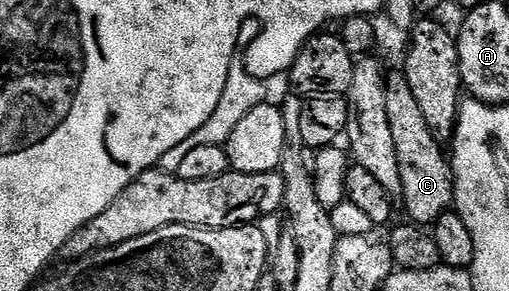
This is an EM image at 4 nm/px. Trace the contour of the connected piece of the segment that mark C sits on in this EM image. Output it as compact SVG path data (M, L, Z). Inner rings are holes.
M405 73L390 74L386 80L386 99L388 100L388 128L392 128L392 140L396 144L396 164L400 164L400 184L402 193L400 201L406 205L406 214L411 223L432 224L440 215L447 213L454 205L454 167L443 147L428 132L428 124L420 112L420 103L408 86Z

